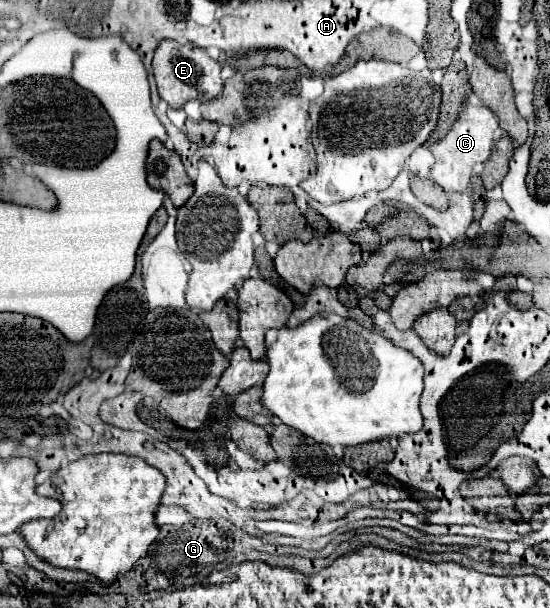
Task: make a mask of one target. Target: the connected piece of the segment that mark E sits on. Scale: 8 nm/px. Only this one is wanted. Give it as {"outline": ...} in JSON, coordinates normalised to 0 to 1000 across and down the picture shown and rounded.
{"outline":[[[293,66],[289,76],[282,79],[278,125],[285,135],[289,158],[311,178],[325,178],[347,161],[362,161],[362,164],[391,161],[405,145],[405,132],[398,125],[398,115],[402,115],[402,109],[395,105],[395,99],[387,99],[373,82],[365,82],[358,76],[325,72],[318,66]]]}

